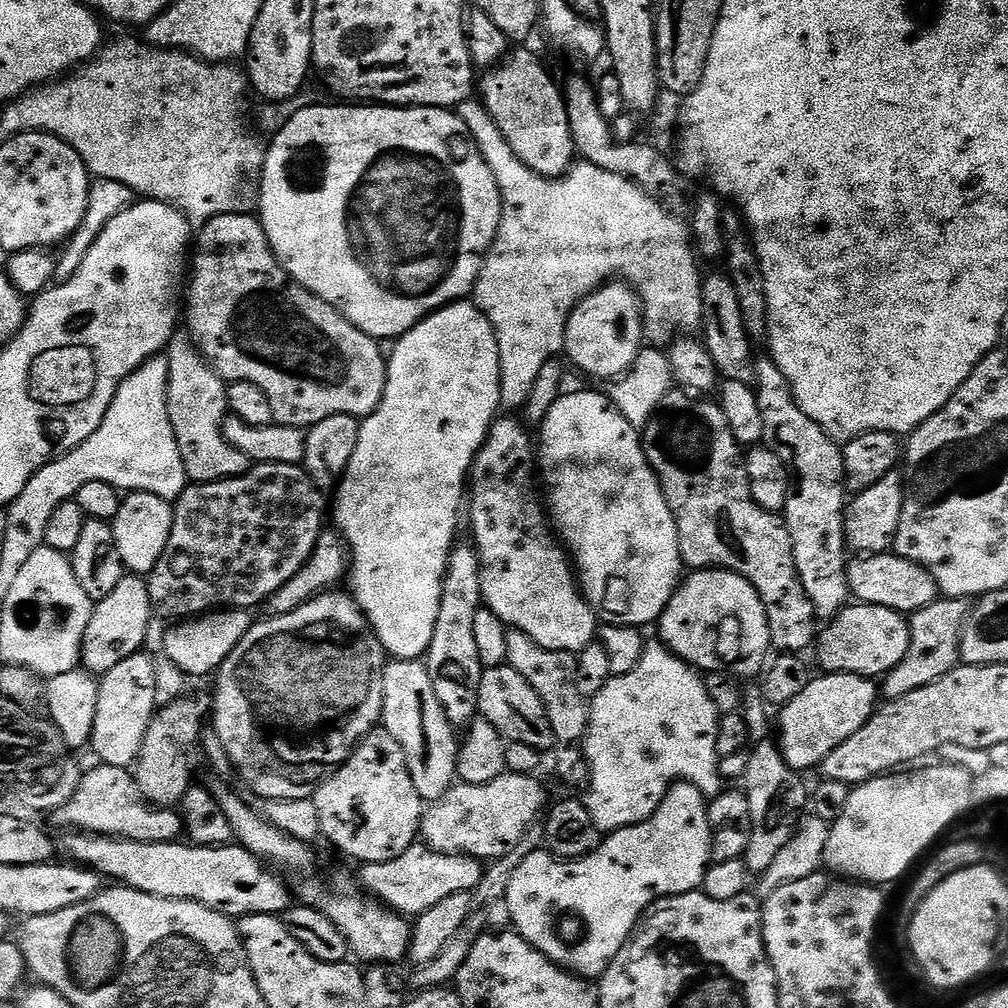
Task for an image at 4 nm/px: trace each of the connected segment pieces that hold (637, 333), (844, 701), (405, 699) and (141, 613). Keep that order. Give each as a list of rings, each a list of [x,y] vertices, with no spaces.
[[[609,282],[597,292],[591,292],[577,304],[568,316],[564,331],[564,352],[588,376],[596,380],[615,381],[636,361],[646,333],[642,323],[640,301],[627,283]]]
[[[830,672],[809,679],[806,690],[794,698],[794,702],[779,709],[780,737],[778,743],[785,762],[797,772],[807,773],[807,768],[815,769],[830,754],[830,750],[842,746],[850,734],[862,730],[868,719],[875,714],[878,707],[878,684],[875,679]]]
[[[393,659],[385,663],[382,694],[382,728],[402,746],[414,790],[418,790],[421,800],[425,802],[442,798],[442,794],[449,792],[456,780],[458,732],[446,718],[434,694],[427,667],[420,660]]]
[[[126,574],[112,593],[92,609],[84,640],[80,643],[80,661],[87,671],[103,674],[114,670],[118,662],[137,655],[145,647],[148,623],[154,620],[152,603],[148,597],[148,581],[135,574]]]

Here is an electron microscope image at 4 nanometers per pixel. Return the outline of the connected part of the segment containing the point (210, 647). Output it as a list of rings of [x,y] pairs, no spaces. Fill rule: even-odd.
[[[226,608],[205,612],[199,616],[185,618],[173,623],[169,632],[163,633],[164,652],[189,677],[208,676],[211,677],[216,669],[230,658],[230,650],[246,638],[246,634],[252,629],[254,616],[251,611],[242,608]]]

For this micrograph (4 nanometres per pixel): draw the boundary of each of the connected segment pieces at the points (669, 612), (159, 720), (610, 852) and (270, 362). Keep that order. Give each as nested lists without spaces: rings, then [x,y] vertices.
[[[697,569],[689,573],[664,607],[656,627],[660,630],[661,643],[694,668],[705,673],[727,672],[740,680],[759,677],[772,648],[769,620],[761,596],[746,579],[724,569]]]
[[[181,698],[179,700],[174,701],[173,704],[163,705],[163,707],[161,707],[159,711],[157,711],[156,715],[152,717],[150,726],[146,726],[146,738],[142,738],[142,750],[138,754],[138,758],[136,759],[134,765],[134,775],[136,777],[136,784],[140,788],[140,792],[142,793],[144,799],[147,800],[149,804],[155,804],[157,808],[175,809],[177,805],[179,805],[180,801],[183,800],[184,795],[186,794],[186,790],[190,787],[193,787],[194,784],[194,780],[192,780],[192,759],[194,759],[195,756],[198,756],[197,745],[199,745],[200,742],[200,732],[202,729],[202,722],[200,722],[200,719],[202,719],[203,716],[205,719],[206,708],[205,705],[203,708],[203,706],[200,705],[198,701],[188,699],[189,698]]]
[[[677,782],[668,789],[658,810],[654,810],[646,822],[607,833],[589,856],[563,861],[547,850],[533,850],[510,878],[506,899],[510,906],[511,927],[531,948],[537,948],[565,972],[581,978],[603,976],[654,901],[694,892],[703,885],[712,855],[708,806],[709,801],[693,784]]]
[[[243,211],[215,216],[205,222],[195,233],[194,255],[190,260],[192,281],[189,284],[187,281],[186,284],[187,335],[192,337],[196,349],[204,355],[204,359],[212,365],[214,371],[225,382],[254,382],[254,386],[258,386],[258,390],[262,390],[262,394],[266,394],[267,400],[270,401],[270,410],[274,410],[274,421],[277,424],[307,430],[314,427],[318,422],[322,422],[322,418],[330,418],[338,414],[357,418],[371,416],[372,411],[382,402],[382,394],[386,390],[386,382],[388,381],[388,361],[385,353],[380,353],[381,345],[362,330],[358,330],[358,326],[350,323],[334,306],[330,306],[325,300],[318,298],[310,290],[306,290],[301,284],[290,283],[288,273],[277,262],[276,255],[272,253],[272,247],[266,238],[266,230],[261,226],[255,215],[248,215],[247,211]]]

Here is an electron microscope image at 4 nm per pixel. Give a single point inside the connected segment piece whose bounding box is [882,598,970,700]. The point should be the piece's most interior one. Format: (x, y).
(935, 630)

